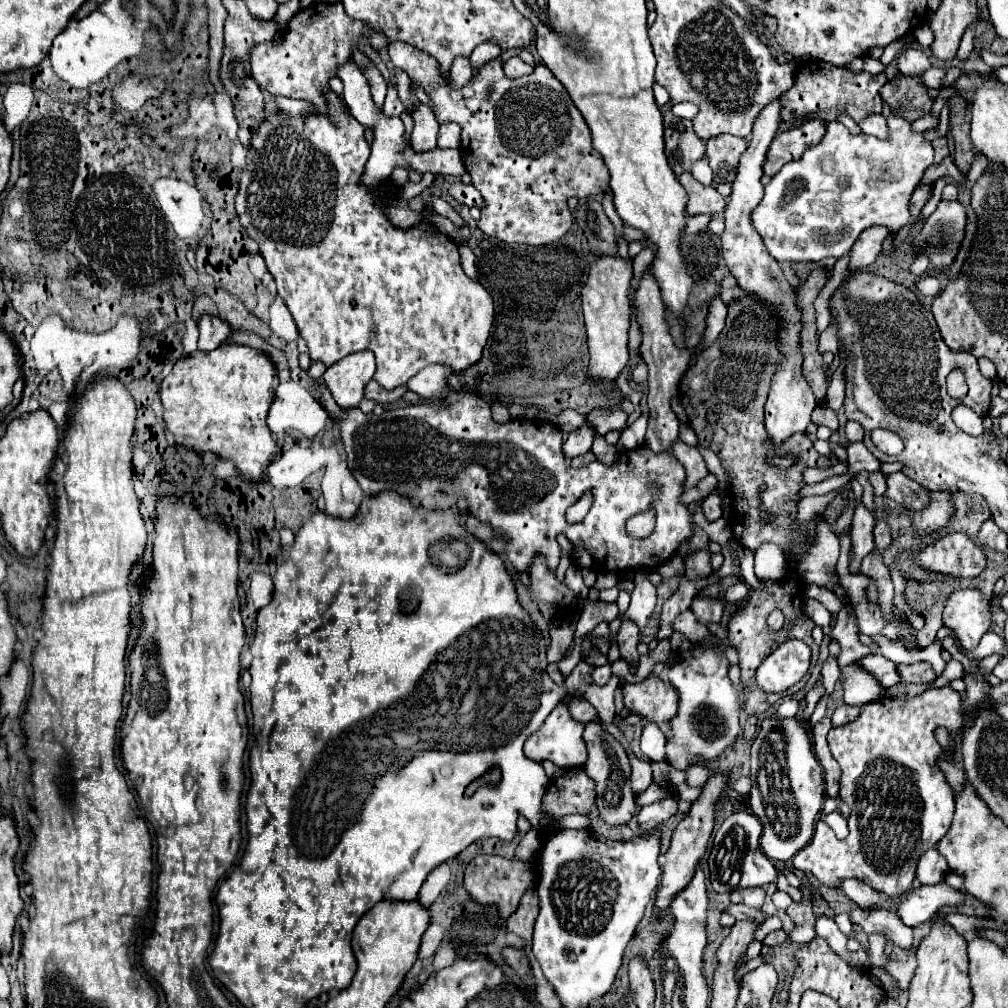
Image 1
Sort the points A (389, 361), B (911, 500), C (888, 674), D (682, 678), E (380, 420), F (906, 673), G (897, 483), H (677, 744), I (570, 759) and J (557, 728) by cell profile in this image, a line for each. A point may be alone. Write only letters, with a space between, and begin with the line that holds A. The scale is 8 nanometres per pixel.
A
B G
C
D H
E
F
I J

